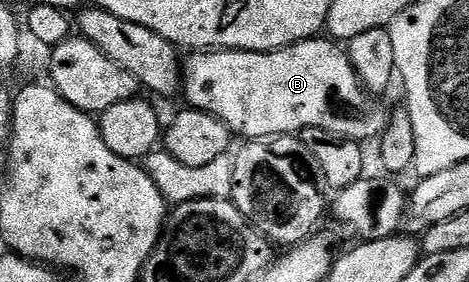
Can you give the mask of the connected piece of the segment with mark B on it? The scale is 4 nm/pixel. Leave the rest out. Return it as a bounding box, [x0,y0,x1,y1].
[181,39,390,143]

